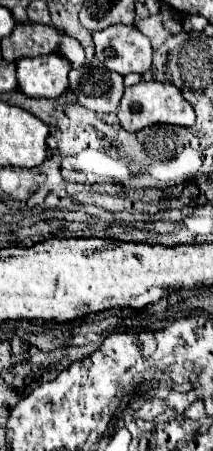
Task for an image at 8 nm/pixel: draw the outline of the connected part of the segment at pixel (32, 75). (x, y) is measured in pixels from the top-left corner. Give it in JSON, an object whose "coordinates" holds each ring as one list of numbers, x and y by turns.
{"coordinates":[[44,55,16,61,20,91,34,99,54,99,68,89,68,73,72,65,58,55]]}

